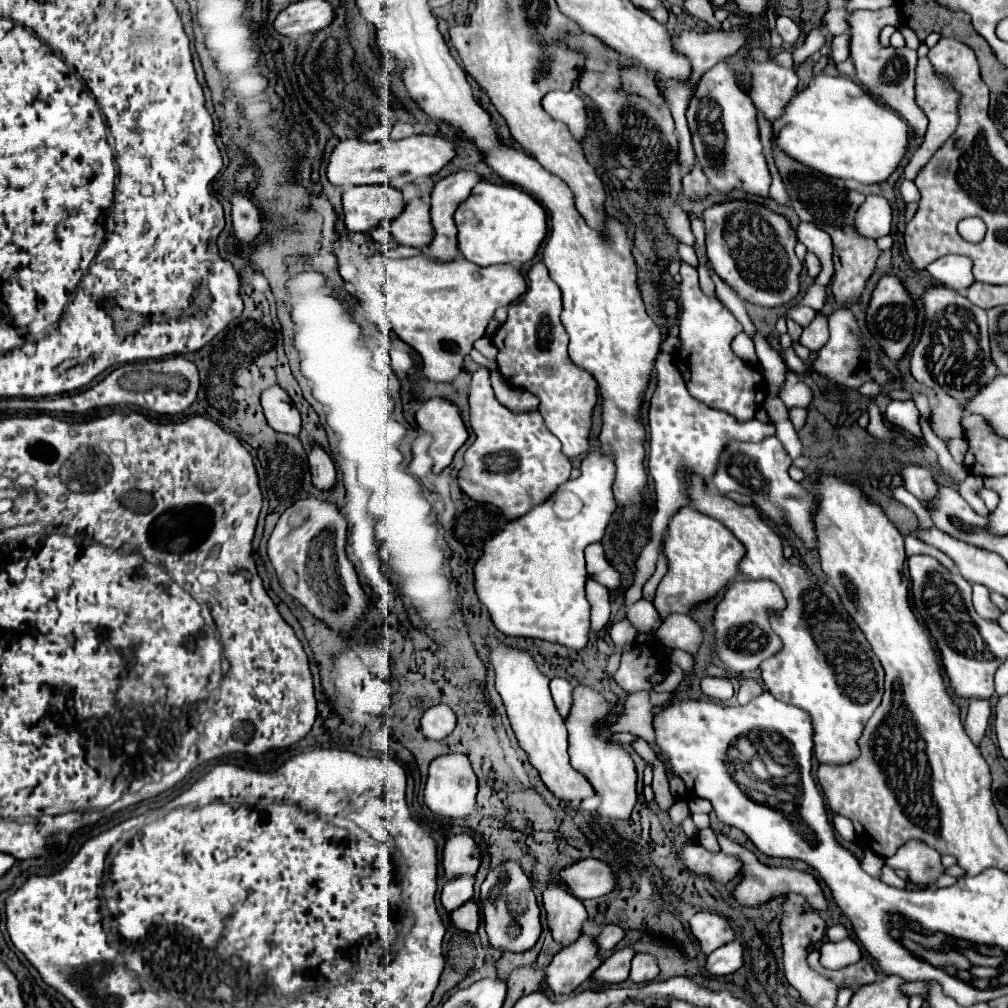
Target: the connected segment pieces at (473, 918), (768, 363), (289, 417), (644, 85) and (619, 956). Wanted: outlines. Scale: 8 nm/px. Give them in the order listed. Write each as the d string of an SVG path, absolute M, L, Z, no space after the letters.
M469 900L467 904L463 904L463 908L451 912L451 922L457 930L465 934L475 934L479 926L479 906L473 900Z
M755 330L755 334L753 334L751 338L753 338L755 350L757 350L759 364L761 364L763 370L765 370L769 394L771 394L771 396L777 396L777 390L779 390L779 384L783 384L783 376L785 376L785 372L787 372L787 366L783 364L781 356L769 346L767 338L765 338L759 330Z
M277 384L267 388L261 394L261 408L267 424L281 434L297 436L301 430L301 418L297 408L291 404L291 398Z
M623 68L621 70L621 80L627 92L635 92L639 96L647 96L647 100L651 100L653 104L663 104L665 100L661 98L659 90L655 88L655 82L643 72L643 70L635 70L635 68Z
M623 948L613 952L607 960L601 962L601 966L593 972L593 982L599 986L607 986L607 984L621 984L627 980L629 976L629 964L633 958L633 950L631 948Z

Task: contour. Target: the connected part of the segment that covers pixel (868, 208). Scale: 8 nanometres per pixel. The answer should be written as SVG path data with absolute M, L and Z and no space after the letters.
M867 196L865 202L857 208L853 230L863 238L887 236L891 230L891 206L881 196Z

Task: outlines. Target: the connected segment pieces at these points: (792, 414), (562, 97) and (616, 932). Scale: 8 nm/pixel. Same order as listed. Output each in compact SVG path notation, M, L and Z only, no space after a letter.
M791 408L789 410L789 418L791 418L791 422L793 422L793 426L795 426L795 430L799 432L803 426L805 426L805 418L807 418L807 410L805 408Z
M549 92L541 104L551 118L569 126L575 140L581 140L585 136L587 116L585 116L585 102L579 94L575 94L575 92Z
M613 924L603 926L603 928L599 930L599 934L595 936L595 944L597 944L597 948L599 948L599 954L605 954L605 952L613 950L623 936L625 936L623 928L613 926Z

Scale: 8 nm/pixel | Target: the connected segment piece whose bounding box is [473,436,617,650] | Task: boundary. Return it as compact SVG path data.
M589 436L589 452L583 456L579 470L579 478L565 482L545 502L535 504L525 516L507 522L505 528L495 534L495 538L487 540L483 546L483 554L473 568L475 594L479 602L487 608L493 626L505 636L547 640L571 650L583 650L589 644L591 604L585 594L587 570L583 550L585 546L603 538L605 528L613 512L617 510L617 502L613 498L615 458L603 452L603 442L599 438Z

